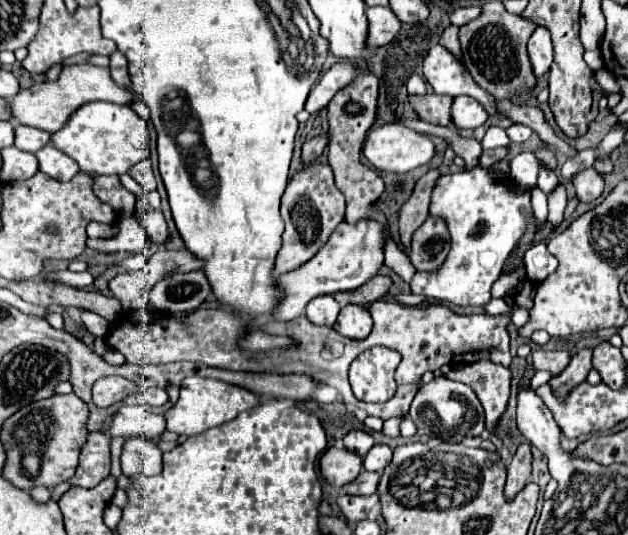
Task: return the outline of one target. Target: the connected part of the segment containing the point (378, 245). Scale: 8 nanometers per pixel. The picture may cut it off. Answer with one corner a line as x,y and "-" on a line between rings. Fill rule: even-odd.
358,220
356,224
340,222
328,242
318,250
314,258
310,258
304,266
280,276
280,290
284,292
284,300
274,312
276,320
294,320
304,314
306,304
322,294
336,294
360,288
364,282
374,278
384,266
384,224
376,220

